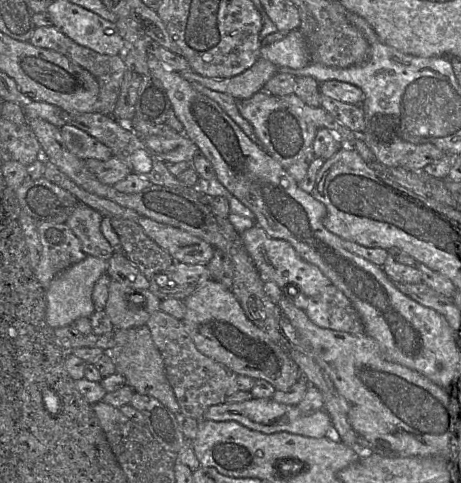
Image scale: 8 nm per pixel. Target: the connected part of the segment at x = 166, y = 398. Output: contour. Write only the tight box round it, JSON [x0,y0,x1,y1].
[109,324,179,414]

